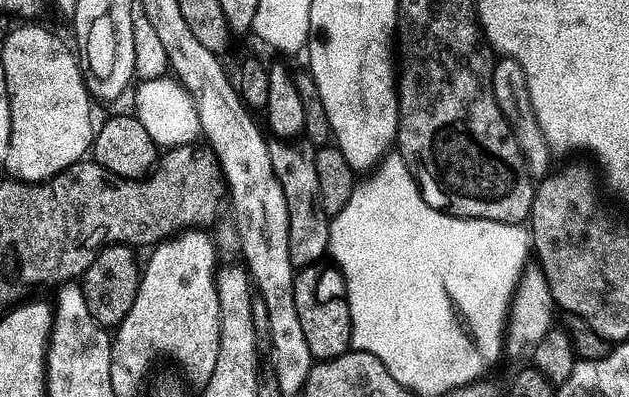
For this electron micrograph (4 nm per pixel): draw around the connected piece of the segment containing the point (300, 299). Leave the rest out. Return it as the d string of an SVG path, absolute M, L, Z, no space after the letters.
M315 265L301 270L294 282L296 311L300 315L300 327L308 340L309 350L316 361L330 361L349 352L352 344L352 319L346 299L346 283L335 266Z

